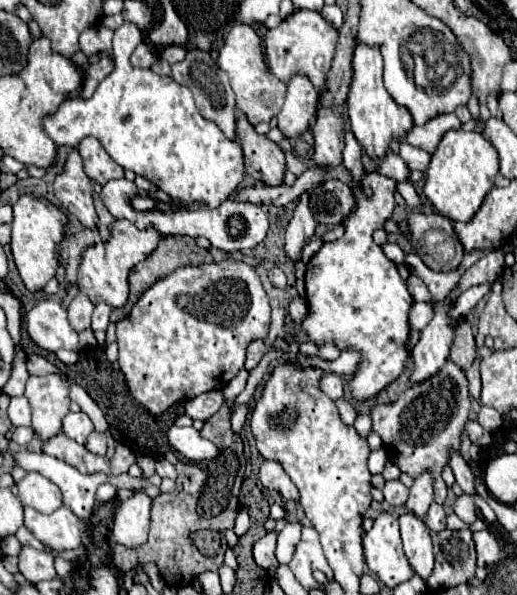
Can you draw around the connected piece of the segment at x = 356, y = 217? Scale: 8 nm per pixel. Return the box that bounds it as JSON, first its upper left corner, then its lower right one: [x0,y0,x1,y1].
[301,173,411,401]

